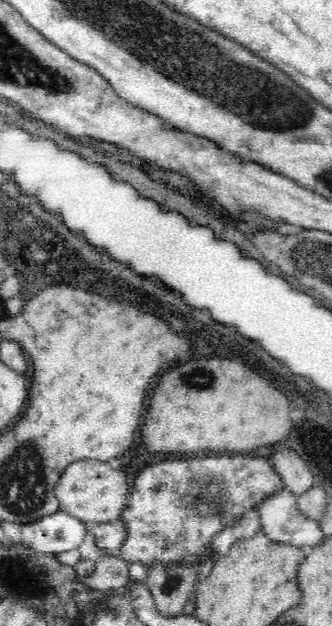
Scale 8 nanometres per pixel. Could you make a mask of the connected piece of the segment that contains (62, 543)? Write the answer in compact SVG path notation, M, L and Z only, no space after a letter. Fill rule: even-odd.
M61 509L58 513L20 526L21 544L37 552L56 554L77 550L87 535L85 523Z

